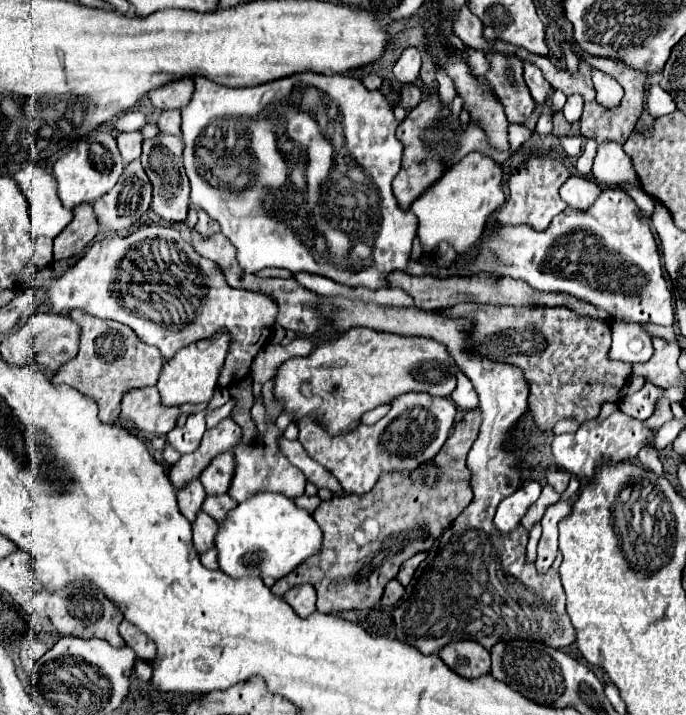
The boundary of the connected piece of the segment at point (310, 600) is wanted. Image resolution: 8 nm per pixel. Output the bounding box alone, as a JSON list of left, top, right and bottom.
[284,585,316,617]

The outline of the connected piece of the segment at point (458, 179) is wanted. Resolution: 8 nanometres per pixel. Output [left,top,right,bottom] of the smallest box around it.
[410,151,506,255]

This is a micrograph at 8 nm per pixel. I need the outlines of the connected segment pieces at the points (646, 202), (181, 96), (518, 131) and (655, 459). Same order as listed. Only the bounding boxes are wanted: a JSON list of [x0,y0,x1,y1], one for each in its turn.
[[624,185,654,217],[148,79,194,109],[508,125,530,147],[638,449,662,475]]

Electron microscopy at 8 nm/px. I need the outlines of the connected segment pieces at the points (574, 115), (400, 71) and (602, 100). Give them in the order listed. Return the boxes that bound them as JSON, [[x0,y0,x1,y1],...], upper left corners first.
[[562,95,584,123],[394,47,420,83],[592,69,624,109]]

